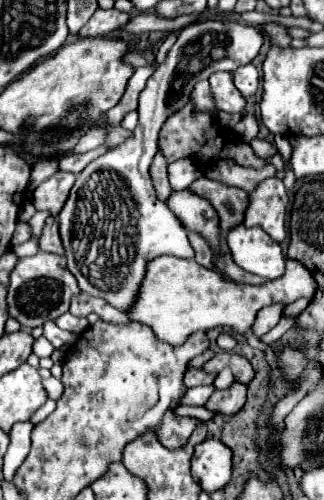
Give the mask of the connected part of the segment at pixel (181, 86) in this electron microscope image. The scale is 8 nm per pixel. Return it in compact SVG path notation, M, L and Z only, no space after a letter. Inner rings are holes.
M204 19L180 31L168 53L168 61L154 71L140 93L140 121L134 135L120 147L92 161L76 177L72 193L58 215L68 269L78 279L80 291L102 297L116 309L126 311L132 299L136 299L136 289L152 257L194 257L186 229L172 217L168 205L162 203L152 189L148 167L158 151L158 133L164 121L188 101L196 81L208 79L216 71L234 71L250 63L258 55L262 43L264 33L242 21Z

